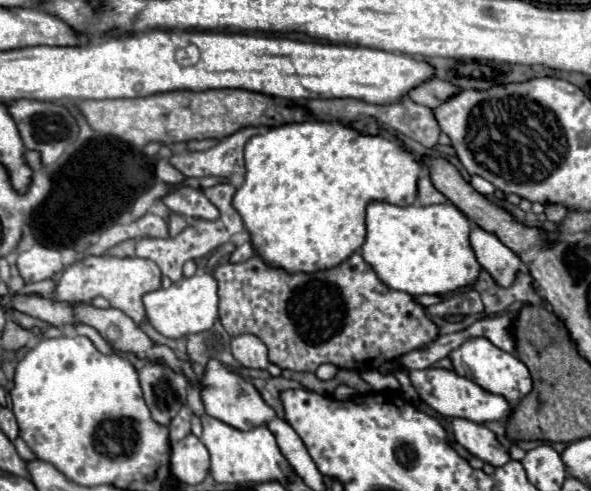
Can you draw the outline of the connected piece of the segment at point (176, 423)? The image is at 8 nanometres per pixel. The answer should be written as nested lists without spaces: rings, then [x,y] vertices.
[[[183,406],[181,412],[171,420],[169,425],[169,440],[171,444],[175,444],[177,440],[185,438],[191,432],[189,418],[191,418],[191,410],[187,406]]]

